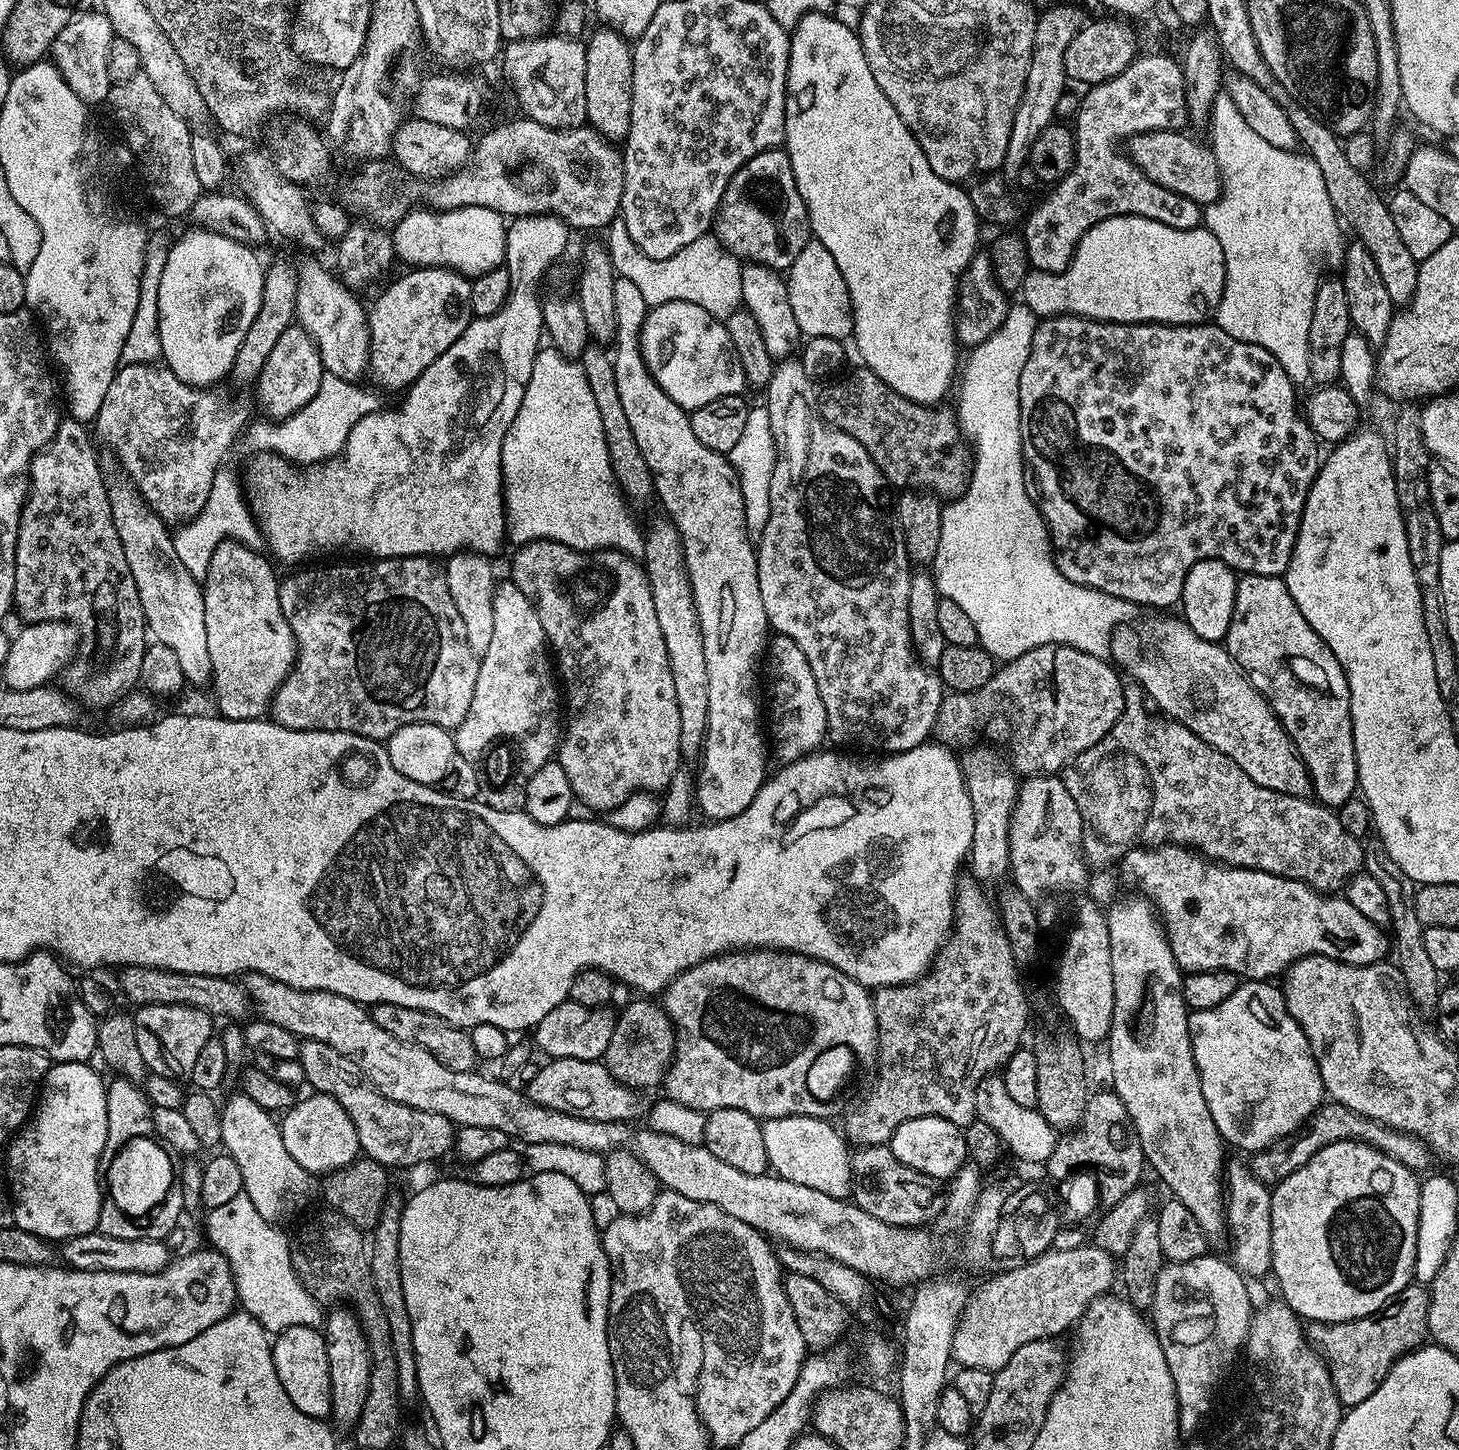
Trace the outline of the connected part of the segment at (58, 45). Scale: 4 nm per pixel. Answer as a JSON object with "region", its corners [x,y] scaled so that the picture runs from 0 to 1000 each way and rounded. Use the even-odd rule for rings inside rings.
{"region":[[[61,7],[55,8],[42,21],[40,21],[40,26],[37,26],[34,37],[35,43],[42,51],[45,59],[53,65],[53,68],[58,72],[71,72],[74,68],[74,63],[78,59],[74,48],[76,30],[78,23],[75,15],[71,12],[71,8]]]}

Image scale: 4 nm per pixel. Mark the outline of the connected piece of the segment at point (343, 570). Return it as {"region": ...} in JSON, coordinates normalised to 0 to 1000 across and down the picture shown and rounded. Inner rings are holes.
{"region":[[[268,383],[266,386],[255,385],[252,388],[244,388],[247,389],[225,389],[223,392],[206,391],[205,393],[198,394],[200,395],[195,400],[194,398],[191,401],[193,423],[203,441],[203,456],[200,458],[200,463],[188,479],[185,489],[186,496],[199,503],[242,505],[250,508],[252,510],[261,512],[265,511],[270,503],[284,498],[292,498],[311,503],[315,500],[317,495],[319,495],[319,490],[322,490],[322,481],[325,481],[325,470],[328,470],[329,453],[325,451],[325,448],[322,448],[322,443],[319,443],[319,432],[317,429],[317,423],[314,423],[314,418],[311,418],[311,412],[308,412],[308,404],[304,398],[304,391],[293,383]]]}

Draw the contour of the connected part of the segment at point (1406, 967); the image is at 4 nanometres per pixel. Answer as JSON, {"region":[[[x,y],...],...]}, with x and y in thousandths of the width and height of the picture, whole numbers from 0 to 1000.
{"region":[[[945,589],[937,594],[936,601],[940,603],[942,609],[946,612],[946,615],[949,617],[949,621],[951,623],[951,632],[954,634],[954,643],[955,646],[955,660],[956,664],[960,668],[962,679],[968,686],[968,692],[971,696],[979,695],[984,696],[987,683],[988,681],[988,672],[980,663],[980,660],[977,656],[977,650],[976,649],[975,637],[972,636],[972,630],[969,628],[969,619],[971,619],[971,610],[964,602],[958,600],[953,591],[951,589]]]}

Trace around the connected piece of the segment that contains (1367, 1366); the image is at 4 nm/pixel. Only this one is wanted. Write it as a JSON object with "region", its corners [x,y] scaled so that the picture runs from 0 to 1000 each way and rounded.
{"region":[[[966,887],[954,894],[945,905],[938,908],[916,913],[897,912],[895,921],[902,932],[907,936],[907,940],[910,942],[910,947],[919,969],[922,972],[925,972],[931,967],[936,967],[936,964],[939,964],[939,961],[944,959],[947,950],[950,950],[950,948],[955,942],[957,938],[961,937],[964,932],[968,932],[970,930],[977,926],[979,921],[979,891],[973,887]]]}

